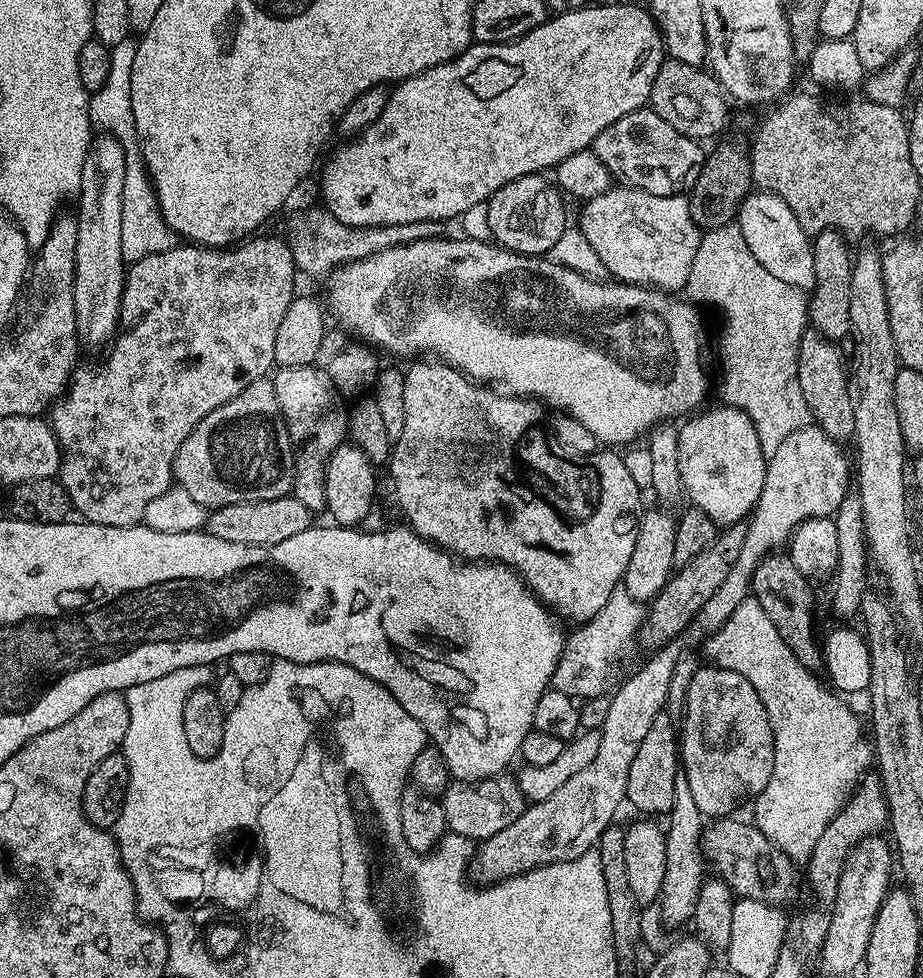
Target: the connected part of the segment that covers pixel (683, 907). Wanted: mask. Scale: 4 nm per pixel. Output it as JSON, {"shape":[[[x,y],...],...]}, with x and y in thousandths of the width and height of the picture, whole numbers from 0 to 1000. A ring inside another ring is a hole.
{"shape":[[[740,791],[733,792],[730,800],[730,824],[723,831],[722,838],[722,898],[717,902],[713,929],[715,928],[715,937],[722,944],[744,946],[754,929],[758,905],[765,899],[765,880],[758,870],[758,856],[763,853],[765,838],[752,821],[752,815],[748,812],[748,800],[743,800]]]}

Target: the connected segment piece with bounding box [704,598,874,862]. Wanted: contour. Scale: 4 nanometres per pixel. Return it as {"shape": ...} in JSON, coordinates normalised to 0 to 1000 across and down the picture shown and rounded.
{"shape":[[[805,613],[787,637],[764,654],[767,655],[763,658],[763,667],[771,674],[768,676],[777,683],[804,689],[804,693],[808,693],[813,701],[817,701],[821,714],[826,714],[826,722],[834,738],[839,755],[839,787],[834,791],[834,800],[830,800],[828,807],[817,815],[819,848],[830,853],[832,860],[855,879],[873,881],[882,869],[882,861],[891,857],[891,849],[895,849],[897,842],[910,829],[917,818],[917,811],[937,792],[936,784],[946,780],[947,765],[938,756],[937,741],[936,744],[932,741],[931,734],[906,713],[909,711],[895,701],[892,694],[887,695],[889,692],[885,688],[860,673],[856,661],[847,656],[847,648],[843,648],[839,636],[834,636],[830,624],[826,624],[820,613]]]}

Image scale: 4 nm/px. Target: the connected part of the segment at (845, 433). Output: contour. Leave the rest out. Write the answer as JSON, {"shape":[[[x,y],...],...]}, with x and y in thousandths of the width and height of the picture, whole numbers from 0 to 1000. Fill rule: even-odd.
{"shape":[[[883,337],[871,339],[865,358],[865,388],[883,437],[892,440],[901,450],[918,452],[925,447],[925,414],[921,412],[919,398],[920,377],[906,356],[909,355],[891,340]]]}

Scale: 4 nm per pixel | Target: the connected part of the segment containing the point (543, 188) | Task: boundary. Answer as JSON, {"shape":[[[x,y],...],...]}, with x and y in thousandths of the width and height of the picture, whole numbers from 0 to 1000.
{"shape":[[[585,178],[567,180],[557,186],[548,186],[527,206],[527,233],[532,244],[544,254],[566,258],[571,262],[588,263],[609,243],[613,232],[611,226],[612,201],[601,187],[589,185]]]}

